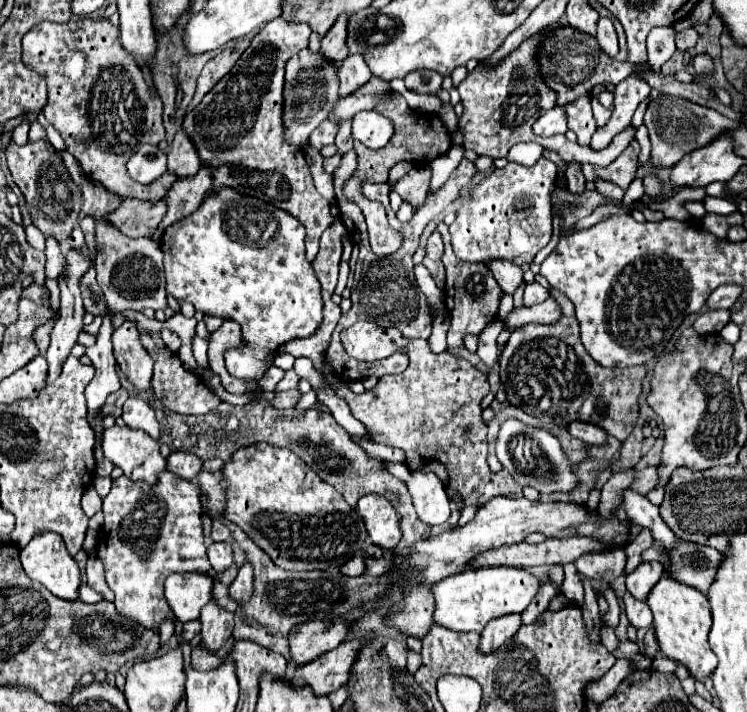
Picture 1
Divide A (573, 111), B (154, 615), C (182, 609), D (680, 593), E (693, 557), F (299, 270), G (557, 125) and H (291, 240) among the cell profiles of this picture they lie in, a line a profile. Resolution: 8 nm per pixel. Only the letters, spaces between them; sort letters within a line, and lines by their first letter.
A
B
C
D
E
F H
G

